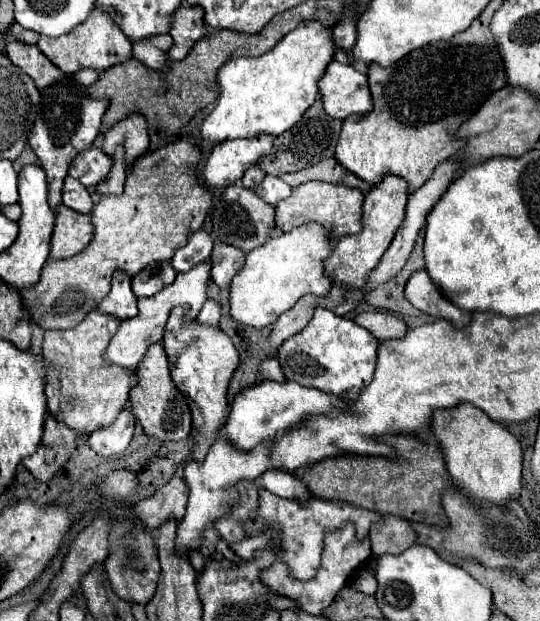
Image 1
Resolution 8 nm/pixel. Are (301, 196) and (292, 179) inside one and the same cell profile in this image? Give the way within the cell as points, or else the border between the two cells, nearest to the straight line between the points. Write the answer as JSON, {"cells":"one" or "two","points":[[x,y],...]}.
{"cells":"two","points":[[292,188],[299,187],[304,183],[308,183],[308,181],[325,181],[326,183],[360,189],[365,194]]}

